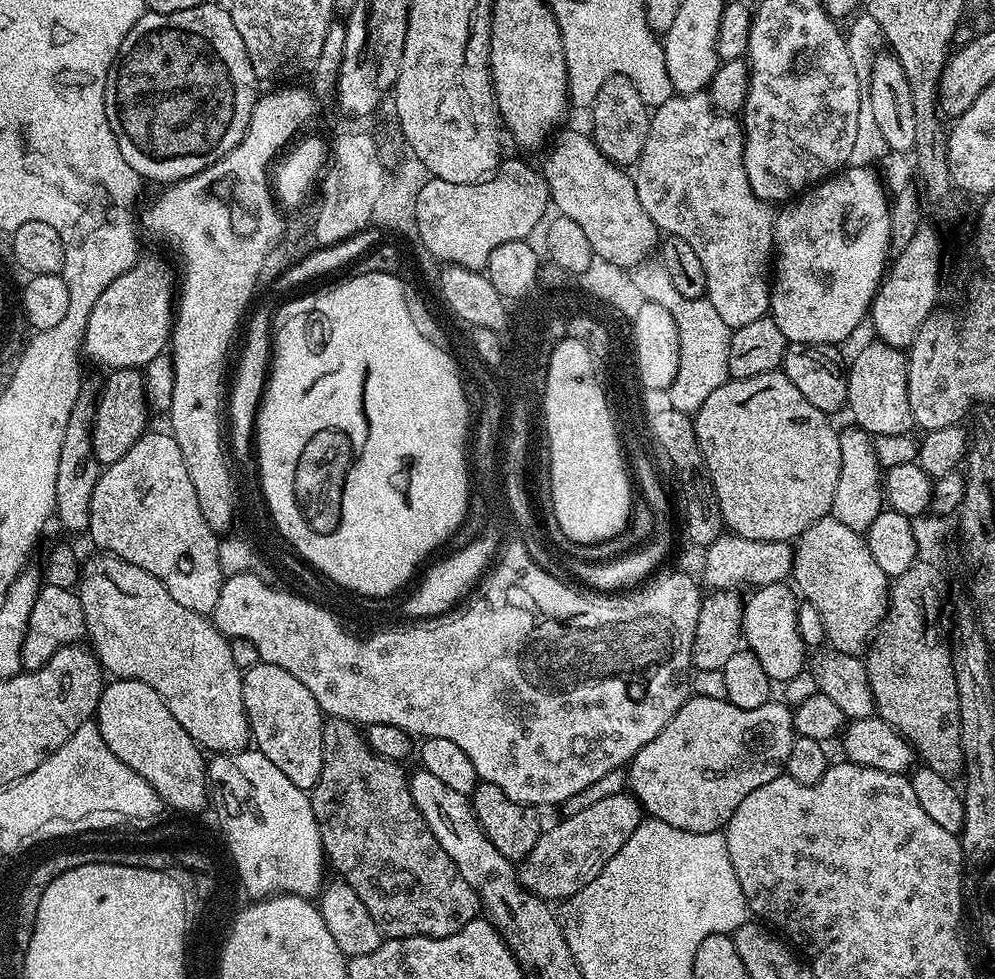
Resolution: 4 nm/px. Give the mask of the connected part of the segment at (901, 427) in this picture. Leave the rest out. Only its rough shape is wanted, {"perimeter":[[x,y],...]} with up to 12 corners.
{"perimeter":[[868,344],[847,411],[869,436],[912,432],[908,357]]}

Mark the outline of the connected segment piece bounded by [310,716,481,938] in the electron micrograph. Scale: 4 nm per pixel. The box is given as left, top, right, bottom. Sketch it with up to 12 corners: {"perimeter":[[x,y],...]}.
{"perimeter":[[351,720],[310,799],[327,863],[388,938],[446,938],[480,899]]}

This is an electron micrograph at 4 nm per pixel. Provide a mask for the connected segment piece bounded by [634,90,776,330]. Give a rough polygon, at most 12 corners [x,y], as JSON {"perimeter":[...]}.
{"perimeter":[[707,91],[651,113],[642,210],[733,330],[769,315],[774,208]]}

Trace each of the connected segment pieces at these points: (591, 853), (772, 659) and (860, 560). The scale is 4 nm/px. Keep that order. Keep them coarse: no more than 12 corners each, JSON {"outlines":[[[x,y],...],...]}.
{"outlines":[[[599,799],[541,831],[520,885],[567,900],[638,830],[640,801]],[[767,584],[743,601],[741,630],[769,680],[805,671],[798,596]],[[823,516],[790,580],[835,651],[865,651],[890,578],[861,533]]]}

